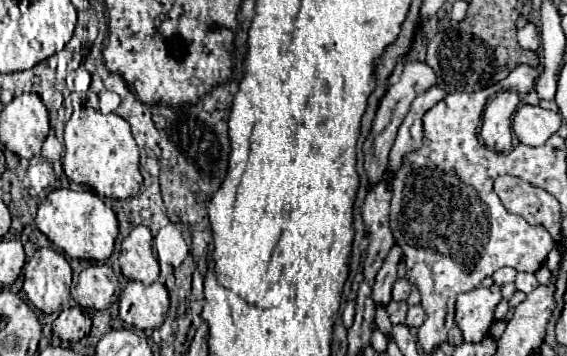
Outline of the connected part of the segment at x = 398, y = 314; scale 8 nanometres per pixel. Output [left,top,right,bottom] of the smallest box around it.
[386,301,408,325]

